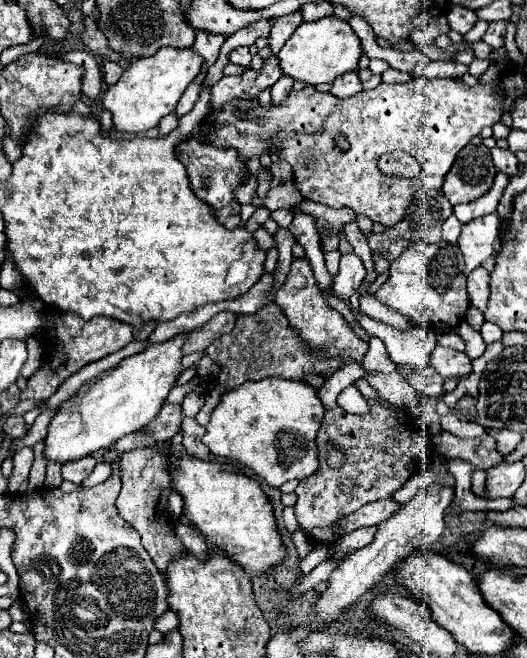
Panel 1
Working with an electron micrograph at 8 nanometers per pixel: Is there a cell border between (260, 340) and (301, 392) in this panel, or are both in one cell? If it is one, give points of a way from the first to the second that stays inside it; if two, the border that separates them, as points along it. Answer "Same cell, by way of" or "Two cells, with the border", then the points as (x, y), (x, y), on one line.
Two cells, with the border (226, 390), (237, 388), (247, 381), (260, 381), (269, 377), (282, 377), (283, 379), (295, 381), (303, 380)

